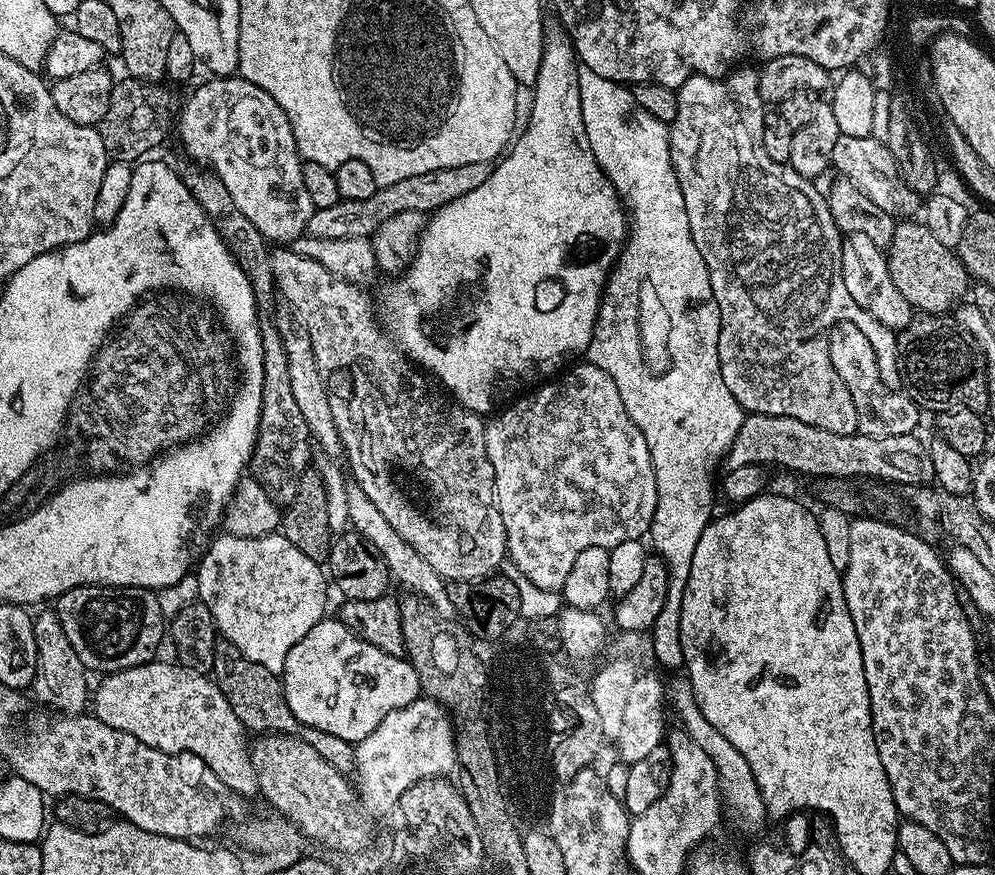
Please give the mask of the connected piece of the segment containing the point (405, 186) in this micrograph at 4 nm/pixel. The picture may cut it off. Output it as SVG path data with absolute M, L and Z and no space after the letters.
M490 162L440 168L430 174L415 175L413 178L396 182L393 186L379 188L368 199L341 200L334 206L315 209L306 229L307 235L318 239L371 237L375 235L382 222L392 218L394 214L405 213L406 210L425 214L436 212L451 201L464 197L466 193L472 193L486 182L491 169Z

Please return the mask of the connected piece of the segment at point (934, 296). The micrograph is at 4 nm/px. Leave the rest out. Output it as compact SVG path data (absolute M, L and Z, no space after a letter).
M908 220L905 224L897 223L892 241L886 247L886 259L898 294L902 294L917 313L948 314L944 312L950 311L963 296L965 299L969 295L970 277L960 257L953 249L942 246L923 222L915 224Z

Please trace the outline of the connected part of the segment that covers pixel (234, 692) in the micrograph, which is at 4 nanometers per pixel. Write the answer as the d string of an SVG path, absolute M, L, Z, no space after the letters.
M236 658L228 680L221 679L219 686L226 702L230 702L230 710L234 710L234 714L238 714L238 718L244 723L245 729L249 733L275 734L301 740L314 746L314 750L318 750L318 754L322 754L322 758L326 758L326 762L330 762L330 766L334 766L334 770L345 774L355 773L355 747L347 740L334 738L334 734L326 734L322 730L318 730L314 726L306 726L301 720L294 718L284 697L284 685L281 677L277 673L266 670L266 666L258 666L249 660Z

